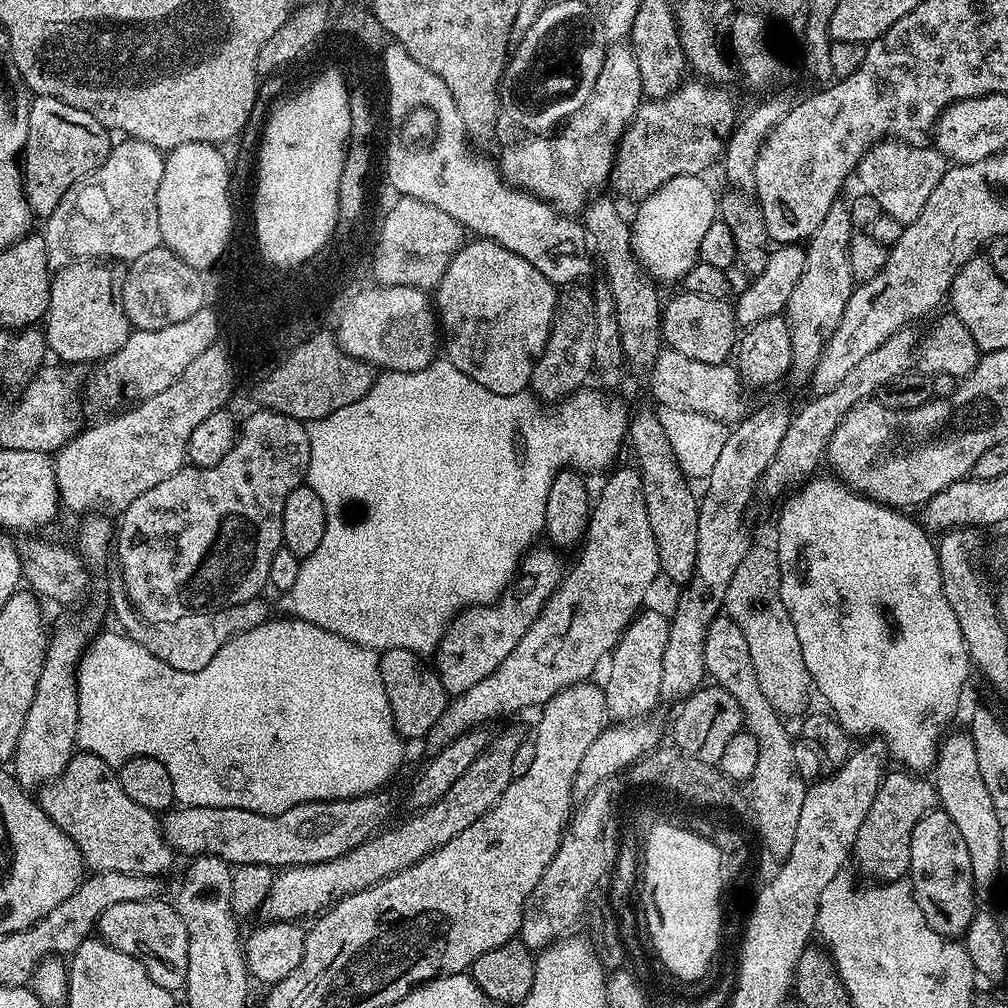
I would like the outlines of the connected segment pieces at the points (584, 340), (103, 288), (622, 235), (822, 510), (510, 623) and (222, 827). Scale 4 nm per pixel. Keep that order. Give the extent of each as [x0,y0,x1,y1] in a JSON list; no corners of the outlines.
[[530,286,596,401],[44,262,130,366],[582,194,662,370],[774,475,970,773],[434,547,566,697],[162,790,392,870]]

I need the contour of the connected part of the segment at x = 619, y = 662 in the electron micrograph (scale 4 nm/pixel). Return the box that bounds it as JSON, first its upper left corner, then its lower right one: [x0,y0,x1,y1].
[602,611,670,721]

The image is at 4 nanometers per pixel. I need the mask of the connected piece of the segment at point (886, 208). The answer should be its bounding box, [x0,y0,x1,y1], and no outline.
[858,139,950,224]

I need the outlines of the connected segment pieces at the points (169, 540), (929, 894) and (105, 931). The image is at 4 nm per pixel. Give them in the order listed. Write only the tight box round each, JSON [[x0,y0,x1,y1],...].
[[114,410,310,623],[908,810,978,938],[98,898,190,994]]

